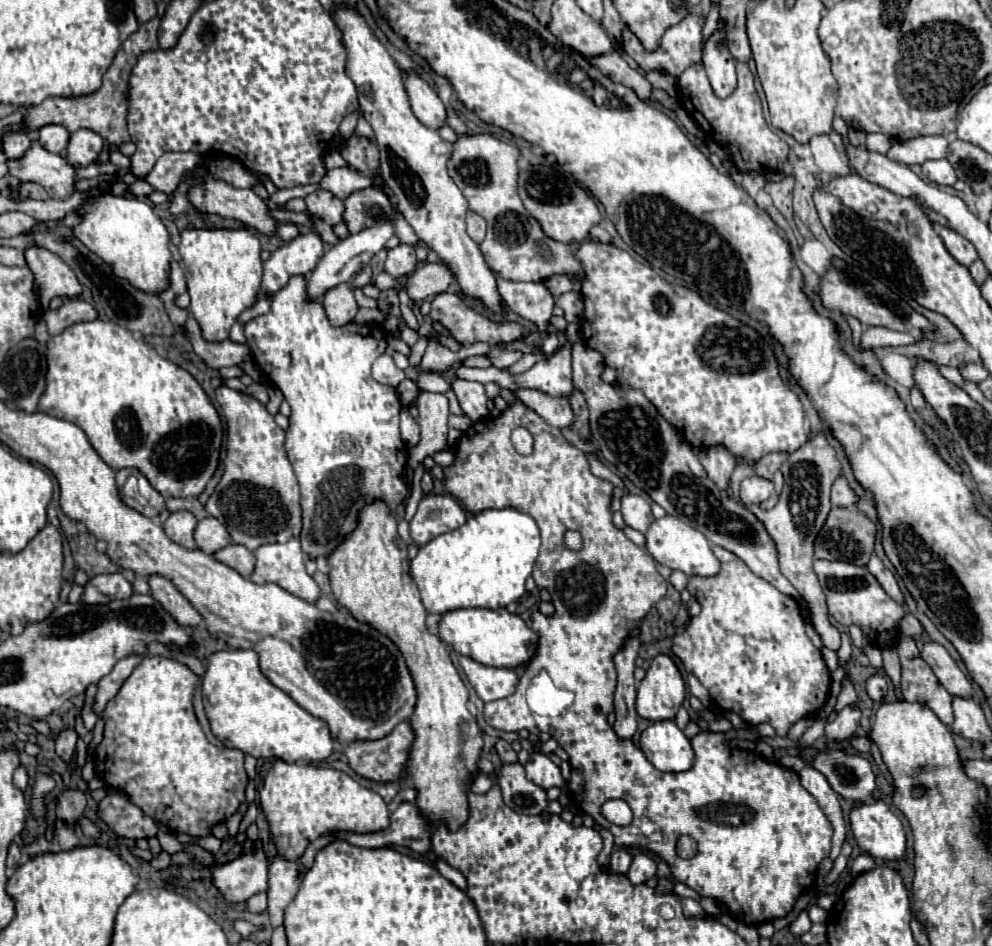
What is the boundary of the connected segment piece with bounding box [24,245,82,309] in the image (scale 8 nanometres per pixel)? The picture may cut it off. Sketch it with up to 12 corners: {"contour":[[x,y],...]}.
{"contour":[[24,251],[46,309],[52,297],[80,295],[74,271],[52,251]]}

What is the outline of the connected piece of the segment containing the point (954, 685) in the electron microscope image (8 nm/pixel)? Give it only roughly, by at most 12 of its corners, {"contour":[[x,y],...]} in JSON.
{"contour":[[934,641],[922,659],[950,695],[972,697],[972,687],[950,653]]}

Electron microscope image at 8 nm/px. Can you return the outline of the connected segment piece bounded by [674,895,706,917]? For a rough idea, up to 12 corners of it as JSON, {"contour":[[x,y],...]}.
{"contour":[[674,897],[680,901],[686,917],[704,917],[694,899]]}

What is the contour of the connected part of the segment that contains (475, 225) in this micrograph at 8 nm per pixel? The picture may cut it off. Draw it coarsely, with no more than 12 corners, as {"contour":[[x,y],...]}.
{"contour":[[468,211],[468,235],[482,243],[486,221],[478,213]]}

